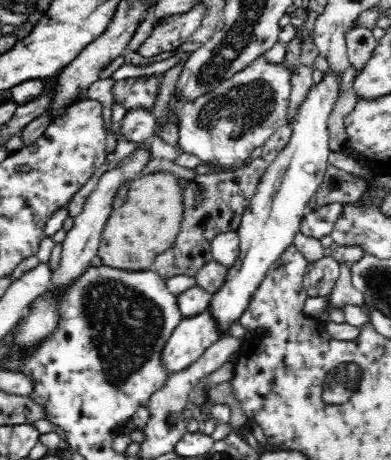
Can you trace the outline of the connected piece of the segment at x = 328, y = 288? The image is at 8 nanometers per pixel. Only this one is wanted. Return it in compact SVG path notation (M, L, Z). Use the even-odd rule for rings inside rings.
M324 256L309 262L303 277L303 286L310 297L329 297L340 275L340 262L332 256Z

